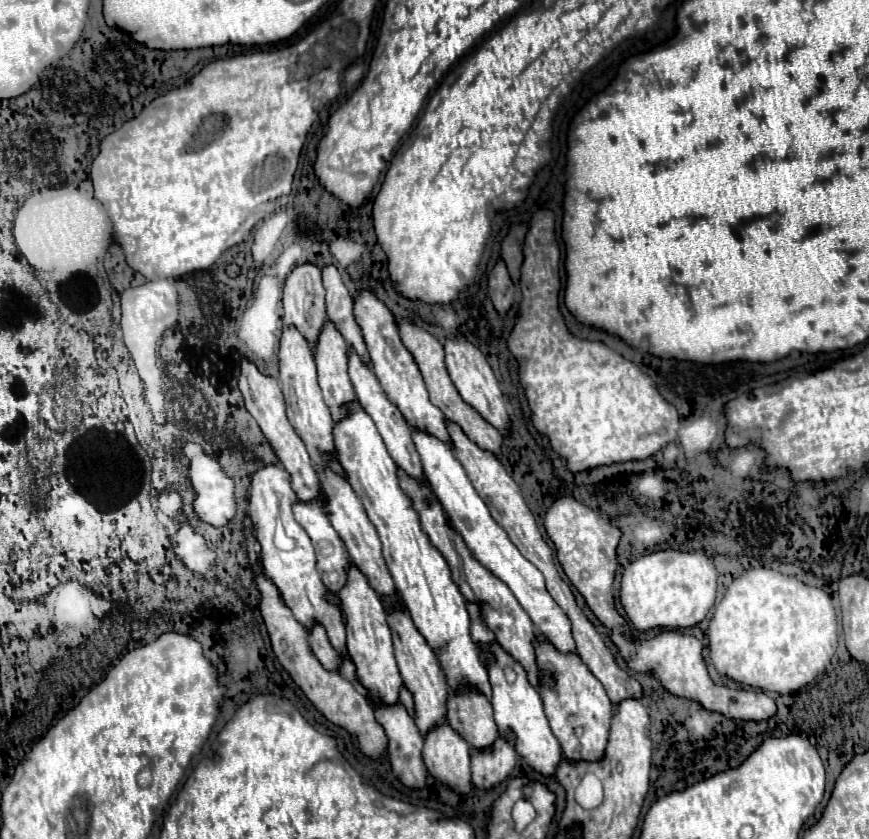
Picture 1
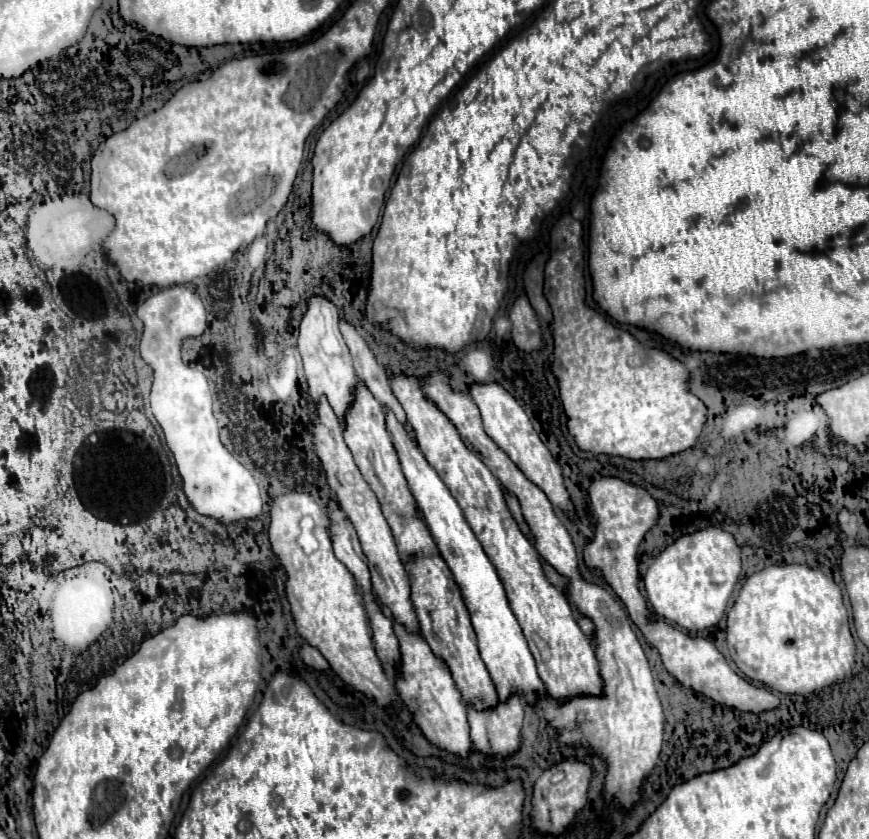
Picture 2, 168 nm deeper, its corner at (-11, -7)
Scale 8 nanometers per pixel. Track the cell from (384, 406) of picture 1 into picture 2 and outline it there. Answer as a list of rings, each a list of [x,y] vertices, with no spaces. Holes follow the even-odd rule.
[[[386,411],[386,425],[388,431],[394,439],[394,449],[398,453],[398,459],[402,463],[406,481],[410,485],[410,491],[424,515],[424,521],[444,557],[444,561],[448,563],[450,571],[454,573],[454,579],[464,595],[464,601],[468,605],[470,617],[472,617],[472,625],[478,637],[478,649],[480,649],[480,657],[484,661],[484,665],[490,671],[490,677],[498,689],[498,695],[502,701],[506,701],[510,697],[510,693],[522,693],[526,697],[526,701],[534,703],[536,699],[536,691],[544,693],[544,683],[536,673],[536,663],[534,657],[528,649],[528,643],[524,639],[524,633],[508,605],[504,587],[500,583],[500,577],[494,569],[494,565],[490,563],[490,559],[486,557],[482,545],[478,543],[476,535],[472,533],[470,525],[466,523],[462,509],[458,507],[456,499],[450,495],[448,487],[442,483],[442,479],[438,477],[438,473],[430,467],[430,463],[426,461],[426,457],[422,455],[422,451],[418,451],[418,447],[408,439],[406,429],[396,421],[394,415],[390,415],[390,411]]]

